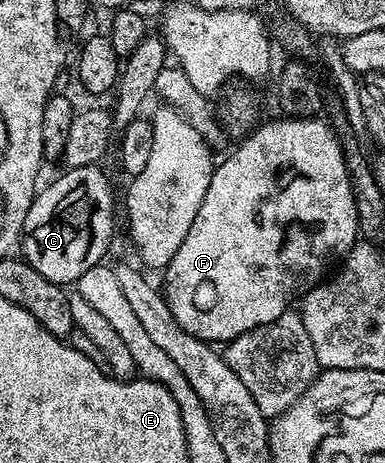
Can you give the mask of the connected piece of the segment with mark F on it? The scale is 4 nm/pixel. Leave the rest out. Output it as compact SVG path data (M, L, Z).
M291 116L280 119L269 120L265 125L262 123L254 127L253 131L238 143L242 144L222 164L220 161L214 167L211 182L207 186L207 194L203 194L203 203L199 205L199 214L195 214L195 222L191 222L191 230L187 230L187 238L183 238L183 246L175 250L175 258L171 258L171 262L163 270L163 276L165 276L163 293L167 306L170 307L171 314L175 316L179 326L197 339L208 342L217 342L215 340L228 342L239 338L239 334L247 334L247 330L255 330L267 322L275 322L279 314L288 312L294 307L298 298L304 297L305 293L316 284L322 283L334 261L344 257L359 239L355 198L351 190L349 171L345 165L345 152L341 149L342 137L337 135L332 123L325 121L324 124L321 118Z

